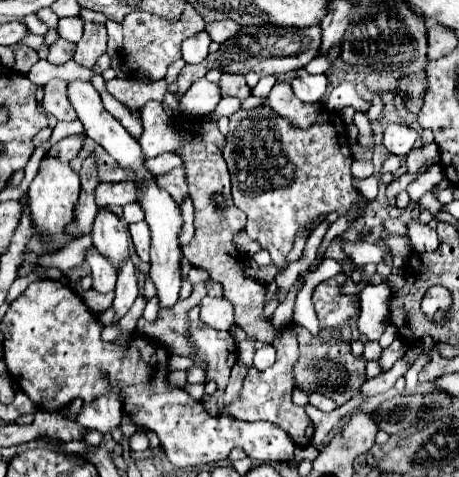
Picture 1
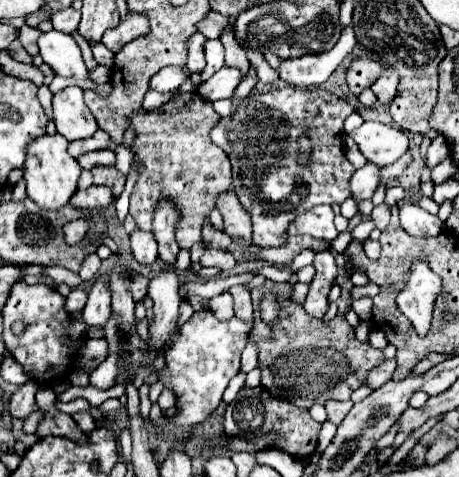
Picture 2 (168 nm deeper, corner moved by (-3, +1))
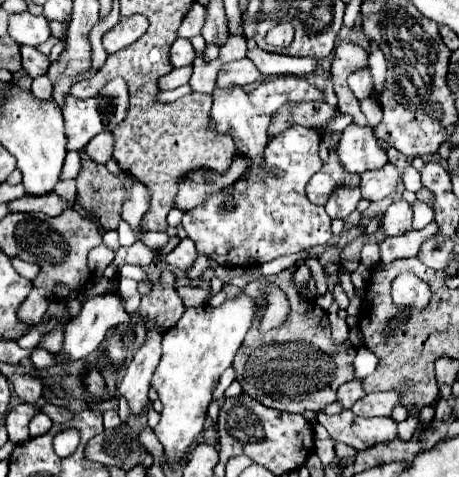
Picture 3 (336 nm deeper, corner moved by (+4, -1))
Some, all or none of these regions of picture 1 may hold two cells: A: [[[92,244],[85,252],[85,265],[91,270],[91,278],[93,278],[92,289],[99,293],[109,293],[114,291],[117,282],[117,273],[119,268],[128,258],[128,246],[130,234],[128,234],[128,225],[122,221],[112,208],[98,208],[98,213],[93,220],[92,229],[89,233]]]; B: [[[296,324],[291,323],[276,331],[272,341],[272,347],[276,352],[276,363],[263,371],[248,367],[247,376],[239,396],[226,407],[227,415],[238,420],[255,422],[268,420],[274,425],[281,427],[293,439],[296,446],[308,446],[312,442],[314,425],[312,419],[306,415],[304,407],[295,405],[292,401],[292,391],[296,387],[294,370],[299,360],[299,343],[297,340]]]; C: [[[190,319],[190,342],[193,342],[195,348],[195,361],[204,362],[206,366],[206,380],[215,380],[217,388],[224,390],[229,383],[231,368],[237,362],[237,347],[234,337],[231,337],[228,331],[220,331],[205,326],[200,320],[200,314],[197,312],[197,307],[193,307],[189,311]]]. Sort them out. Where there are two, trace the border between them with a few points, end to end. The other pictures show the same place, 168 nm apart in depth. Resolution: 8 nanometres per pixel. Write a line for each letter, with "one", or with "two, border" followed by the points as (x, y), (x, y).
A: two, border (91, 244), (106, 257), (117, 270)
B: one
C: one

